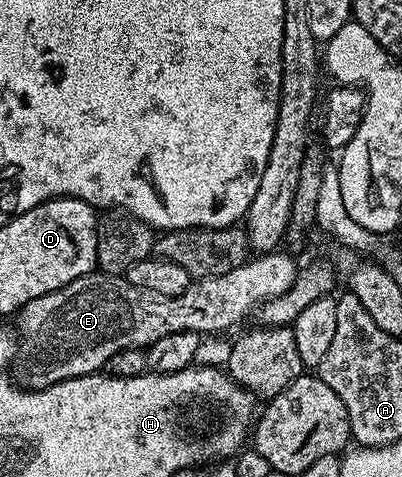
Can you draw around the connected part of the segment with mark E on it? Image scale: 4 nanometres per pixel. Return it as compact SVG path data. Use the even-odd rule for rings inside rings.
M281 252L246 259L235 271L227 271L227 275L194 280L183 295L174 297L143 291L143 287L135 287L124 276L113 277L100 271L83 275L47 295L39 295L39 299L26 303L16 318L20 380L30 389L45 389L72 377L104 370L111 355L124 349L145 349L155 339L171 335L171 331L221 333L239 324L253 308L254 312L293 286L298 262L293 262L288 252Z

